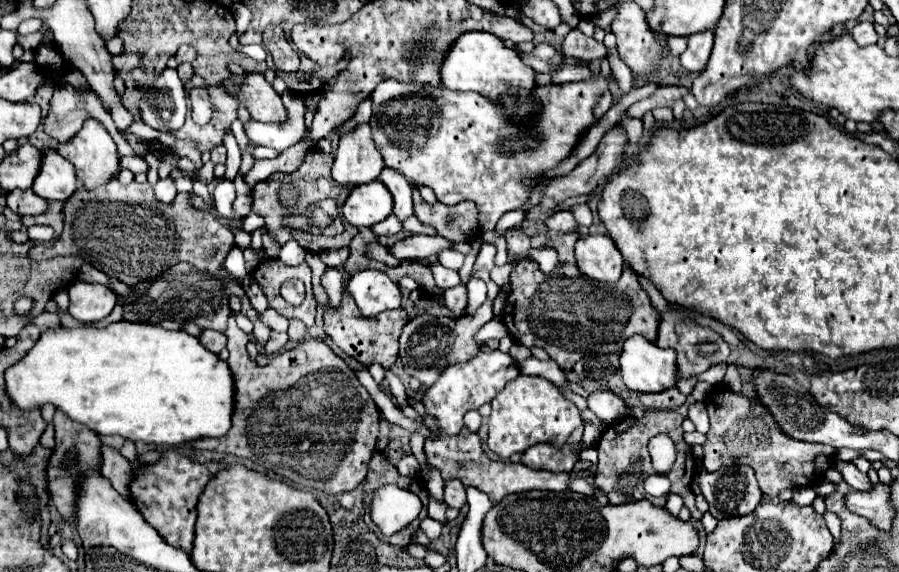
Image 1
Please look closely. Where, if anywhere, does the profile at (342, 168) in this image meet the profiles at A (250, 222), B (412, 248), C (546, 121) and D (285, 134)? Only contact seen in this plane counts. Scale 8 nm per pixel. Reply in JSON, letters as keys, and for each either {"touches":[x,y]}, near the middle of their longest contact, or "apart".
{"A":"apart","B":"apart","C":{"touches":[375,145]},"D":"apart"}

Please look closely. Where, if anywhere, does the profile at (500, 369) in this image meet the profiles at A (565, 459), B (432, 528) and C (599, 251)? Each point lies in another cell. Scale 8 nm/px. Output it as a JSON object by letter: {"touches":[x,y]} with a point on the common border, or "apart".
{"A":"apart","B":"apart","C":"apart"}

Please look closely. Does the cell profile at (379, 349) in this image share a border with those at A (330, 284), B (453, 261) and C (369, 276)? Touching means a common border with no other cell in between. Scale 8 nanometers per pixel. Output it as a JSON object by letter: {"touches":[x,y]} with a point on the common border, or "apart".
{"A":{"touches":[338,304]},"B":"apart","C":{"touches":[360,310]}}

